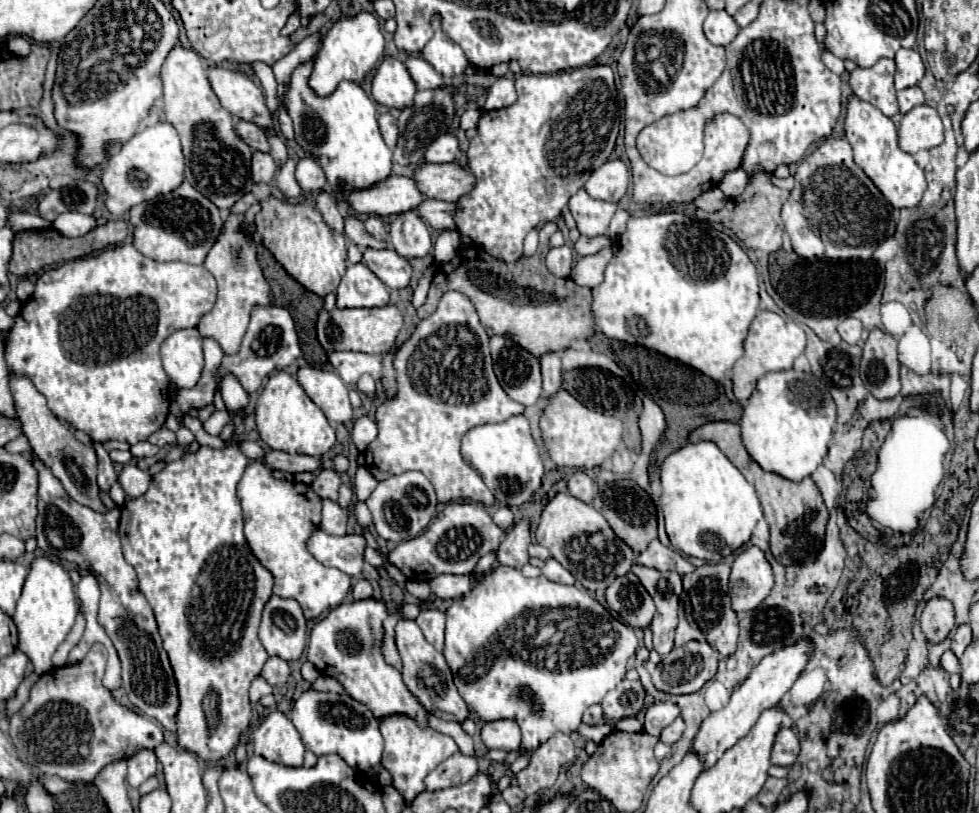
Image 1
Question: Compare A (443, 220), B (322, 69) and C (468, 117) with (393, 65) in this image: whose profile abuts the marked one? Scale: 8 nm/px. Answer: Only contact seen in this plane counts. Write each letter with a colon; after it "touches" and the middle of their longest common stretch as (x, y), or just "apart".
A: apart
B: touches (379, 63)
C: apart

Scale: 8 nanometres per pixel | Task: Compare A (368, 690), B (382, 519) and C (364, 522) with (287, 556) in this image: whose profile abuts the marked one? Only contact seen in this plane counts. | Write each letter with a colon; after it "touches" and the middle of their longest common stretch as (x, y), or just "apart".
A: touches (336, 606)
B: apart
C: apart

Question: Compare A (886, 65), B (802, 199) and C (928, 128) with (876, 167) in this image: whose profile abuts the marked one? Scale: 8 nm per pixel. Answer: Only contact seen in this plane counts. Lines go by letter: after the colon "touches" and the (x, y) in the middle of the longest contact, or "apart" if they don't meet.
A: touches (882, 111)
B: touches (867, 174)
C: touches (898, 137)

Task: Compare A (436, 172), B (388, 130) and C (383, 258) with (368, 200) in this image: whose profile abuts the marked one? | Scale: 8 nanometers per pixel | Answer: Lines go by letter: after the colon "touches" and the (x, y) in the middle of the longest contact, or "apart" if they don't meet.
A: touches (417, 185)
B: apart
C: apart

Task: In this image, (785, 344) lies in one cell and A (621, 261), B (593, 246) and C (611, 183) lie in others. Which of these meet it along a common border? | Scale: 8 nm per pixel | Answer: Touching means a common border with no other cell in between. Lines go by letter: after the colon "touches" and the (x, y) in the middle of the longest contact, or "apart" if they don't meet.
A: touches (743, 344)
B: apart
C: apart

